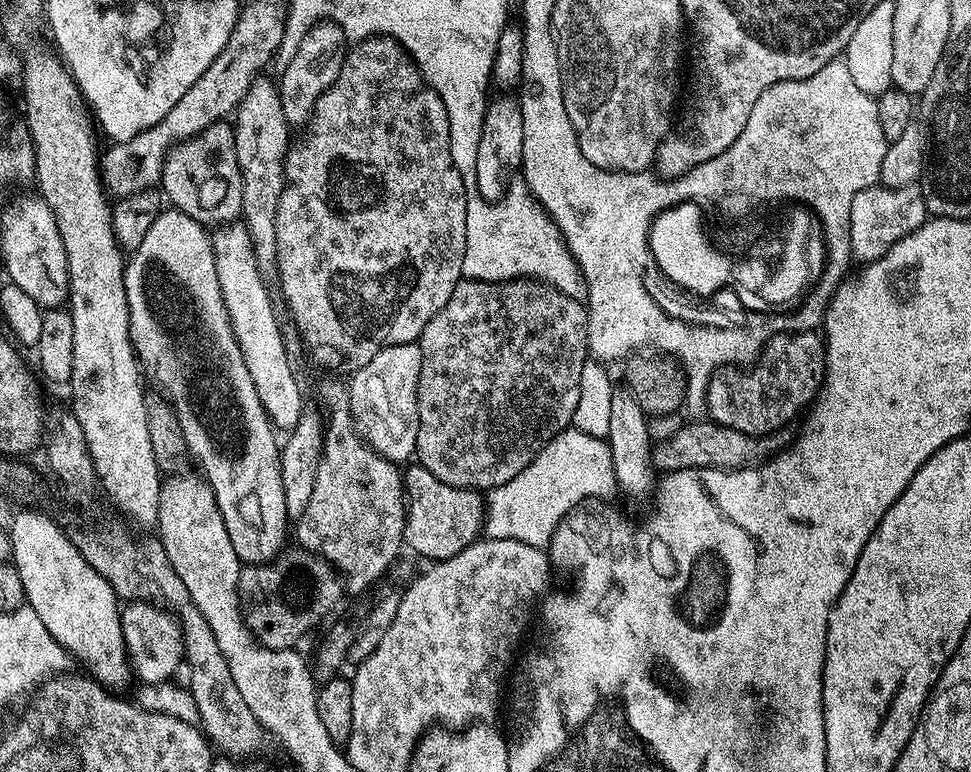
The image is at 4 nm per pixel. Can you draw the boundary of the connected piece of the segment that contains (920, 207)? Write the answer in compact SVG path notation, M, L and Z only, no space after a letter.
M873 186L862 190L854 198L850 217L850 246L852 255L857 261L861 260L861 265L867 266L873 260L881 259L887 255L895 244L900 240L917 232L925 220L929 219L930 213L927 206L924 205L923 195L912 188L885 188L883 186Z

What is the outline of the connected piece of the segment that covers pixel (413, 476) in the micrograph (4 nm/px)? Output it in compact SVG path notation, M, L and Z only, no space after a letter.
M416 462L409 472L403 473L404 498L404 544L412 547L428 562L449 560L466 550L468 544L478 539L478 508L476 512L475 491L466 488L455 488L430 474Z

